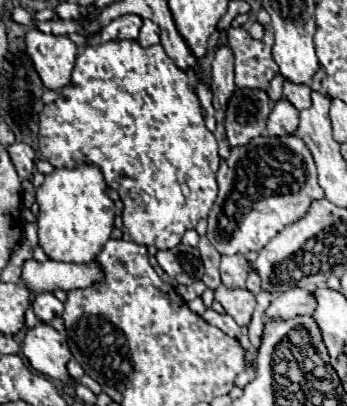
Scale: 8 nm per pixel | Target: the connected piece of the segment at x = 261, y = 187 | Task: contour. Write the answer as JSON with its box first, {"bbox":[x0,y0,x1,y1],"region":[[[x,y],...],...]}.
{"bbox":[207,136,325,256],"region":[[[259,136],[251,140],[247,146],[231,148],[231,156],[221,162],[221,168],[217,172],[217,184],[219,184],[219,194],[207,218],[209,222],[207,238],[213,244],[213,248],[225,256],[263,250],[263,246],[267,246],[267,242],[277,232],[281,232],[287,224],[293,224],[299,218],[303,218],[311,202],[325,198],[323,188],[317,184],[317,170],[311,152],[307,150],[305,142],[297,136],[283,136],[283,138]]]}

